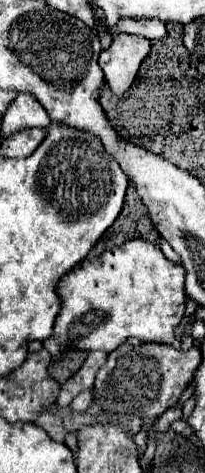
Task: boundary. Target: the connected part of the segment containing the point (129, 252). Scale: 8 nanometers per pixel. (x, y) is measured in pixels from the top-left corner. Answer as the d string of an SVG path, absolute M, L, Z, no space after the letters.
M132 239L114 251L104 251L94 263L86 261L60 281L62 285L58 285L58 293L62 297L62 311L56 319L52 337L44 341L44 347L52 353L52 357L60 357L60 353L70 347L86 351L102 349L110 353L128 337L138 337L140 341L168 343L178 349L180 341L174 331L184 317L184 307L188 301L184 291L184 271L186 269L182 265L168 261L158 245L144 239Z

